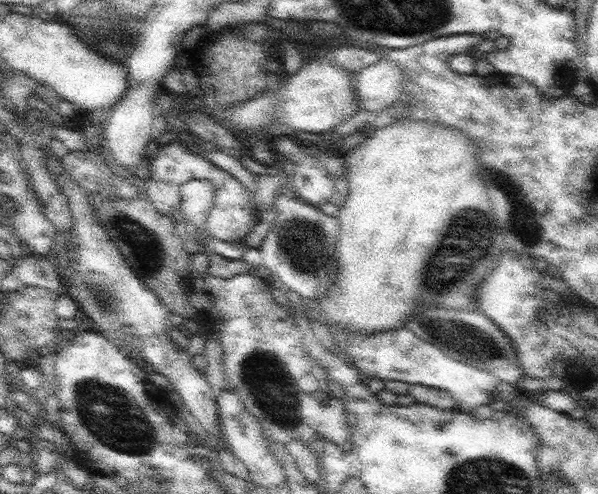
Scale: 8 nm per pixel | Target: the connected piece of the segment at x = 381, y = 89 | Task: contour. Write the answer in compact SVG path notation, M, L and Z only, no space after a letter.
M379 59L354 76L360 111L378 113L397 103L404 90L404 71L390 59Z

